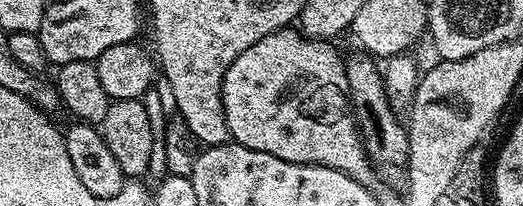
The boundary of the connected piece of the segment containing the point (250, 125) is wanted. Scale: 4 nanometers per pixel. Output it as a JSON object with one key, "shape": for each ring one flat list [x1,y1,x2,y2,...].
{"shape":[[285,27,277,33,266,35,266,39,258,39,254,47,246,47,234,63,230,63,230,71,226,71,224,76,224,86,222,87,222,99,224,100,224,114,231,140,238,145,245,145,254,151,266,151,283,161,290,163,302,163,303,165,321,165,330,167,334,171,342,171,350,175,355,181,371,182,374,166,368,159,368,153,364,149,364,143,360,139,360,132,356,130,356,120,352,117,352,107,348,100,348,80,344,74,345,58,336,54,335,44,326,41,313,41,311,37,305,37,303,33,292,27]]}

